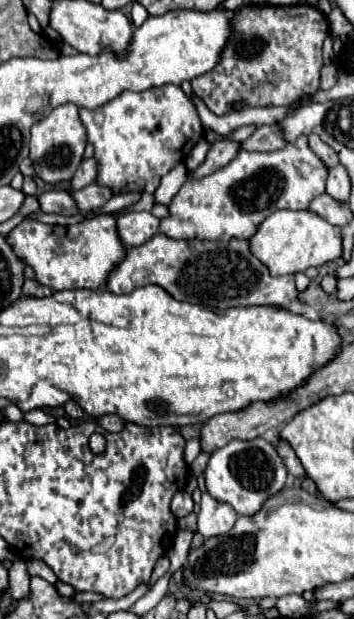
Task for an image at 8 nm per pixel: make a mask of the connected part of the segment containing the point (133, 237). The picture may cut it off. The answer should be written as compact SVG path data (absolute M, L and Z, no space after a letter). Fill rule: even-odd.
M133 211L117 217L117 231L125 247L127 245L137 247L147 243L147 239L159 233L159 223L161 221L151 211L141 211L141 213Z

